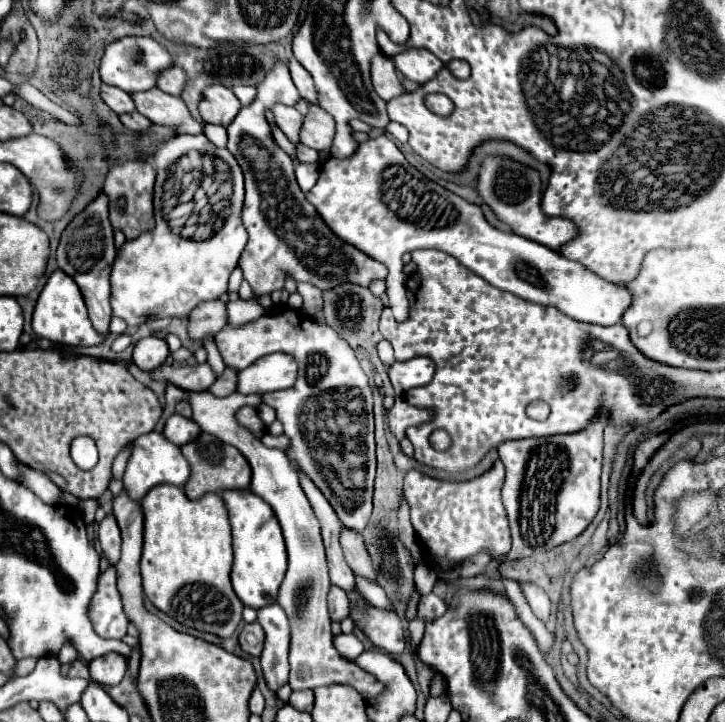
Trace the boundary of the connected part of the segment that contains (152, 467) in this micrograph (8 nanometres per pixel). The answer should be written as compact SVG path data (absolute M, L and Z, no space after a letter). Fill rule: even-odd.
M151 431L151 433L137 437L135 449L129 457L129 463L127 463L127 469L123 475L123 483L133 499L143 499L151 487L161 485L161 483L173 483L177 487L183 487L185 481L189 479L189 475L191 475L191 467L189 467L187 459L183 457L181 447L171 443L163 433Z

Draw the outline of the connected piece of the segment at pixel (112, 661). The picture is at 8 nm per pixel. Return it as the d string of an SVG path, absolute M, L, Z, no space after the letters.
M107 653L89 663L91 681L99 685L119 685L127 671L127 657L119 653Z

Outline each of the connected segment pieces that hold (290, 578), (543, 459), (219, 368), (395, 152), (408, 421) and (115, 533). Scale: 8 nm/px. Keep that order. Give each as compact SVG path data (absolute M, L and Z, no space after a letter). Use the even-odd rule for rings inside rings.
M187 391L187 401L193 409L193 419L201 425L205 433L211 433L219 437L223 443L231 443L241 451L241 455L249 461L253 469L253 479L251 479L251 491L265 499L283 529L285 545L287 545L287 555L289 555L289 569L285 575L285 581L281 583L279 589L279 599L277 603L285 609L291 625L291 649L289 649L289 663L291 663L291 675L289 675L289 685L293 691L301 689L315 689L321 685L333 685L333 683L343 683L351 685L353 689L359 691L361 697L373 699L383 691L383 685L369 675L367 671L359 669L353 661L345 659L343 655L337 653L333 645L333 633L331 633L331 619L327 613L327 593L331 587L329 581L329 569L325 561L325 549L321 541L321 531L319 531L319 521L313 513L311 503L307 501L299 475L289 465L289 459L281 449L269 449L265 447L249 429L241 427L239 421L235 419L235 413L243 405L260 405L263 403L260 394L241 395L233 393L231 397L215 397L209 391ZM303 595L303 605L297 603L297 597Z
M595 417L589 429L575 435L511 439L499 445L507 477L503 505L511 523L513 547L505 561L517 561L551 551L581 535L599 511L601 451L605 417Z
M209 339L209 341L205 343L205 349L207 349L207 355L209 355L207 363L211 365L213 373L219 377L219 375L225 371L225 363L223 363L223 359L221 359L221 355L219 355L217 347L215 347L215 341L211 341L211 339Z
M369 139L365 143L359 143L357 151L347 159L335 159L329 157L321 163L319 179L311 191L305 193L305 197L315 205L321 219L329 225L333 233L337 233L343 241L355 245L369 257L385 263L389 267L387 277L387 295L389 295L389 307L393 309L393 315L397 321L403 321L409 313L409 303L406 295L406 276L403 274L402 256L411 253L415 249L439 249L449 255L453 255L459 263L469 267L473 273L487 279L491 285L511 291L527 301L551 305L557 307L561 313L569 315L571 319L583 321L583 323L595 323L595 325L613 325L619 323L625 309L631 305L631 293L623 285L609 283L607 279L599 277L585 265L565 259L557 251L535 243L531 239L519 237L515 233L503 233L495 227L491 227L481 209L477 205L467 203L459 195L443 189L441 185L433 183L425 175L421 175L415 167L407 163L403 153L395 147L389 139Z
M401 397L395 399L395 405L389 409L389 429L395 437L405 437L409 425L427 423L433 417L433 409L421 409L405 403Z
M113 513L105 515L105 519L99 523L99 531L97 531L97 539L99 545L103 549L103 553L107 553L111 565L115 565L115 561L119 559L119 549L121 549L121 535L119 535L119 527L117 521L113 517Z

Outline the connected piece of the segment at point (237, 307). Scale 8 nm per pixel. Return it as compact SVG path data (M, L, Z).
M229 301L227 303L227 325L241 327L261 317L263 309L255 301Z

